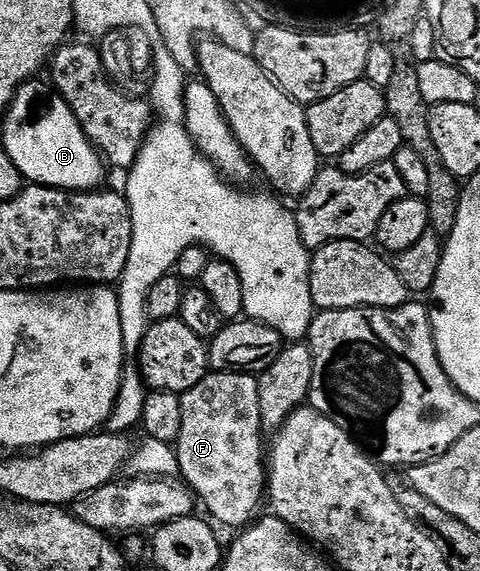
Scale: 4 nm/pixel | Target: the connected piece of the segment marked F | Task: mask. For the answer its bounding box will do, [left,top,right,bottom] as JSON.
[175,372,267,528]

